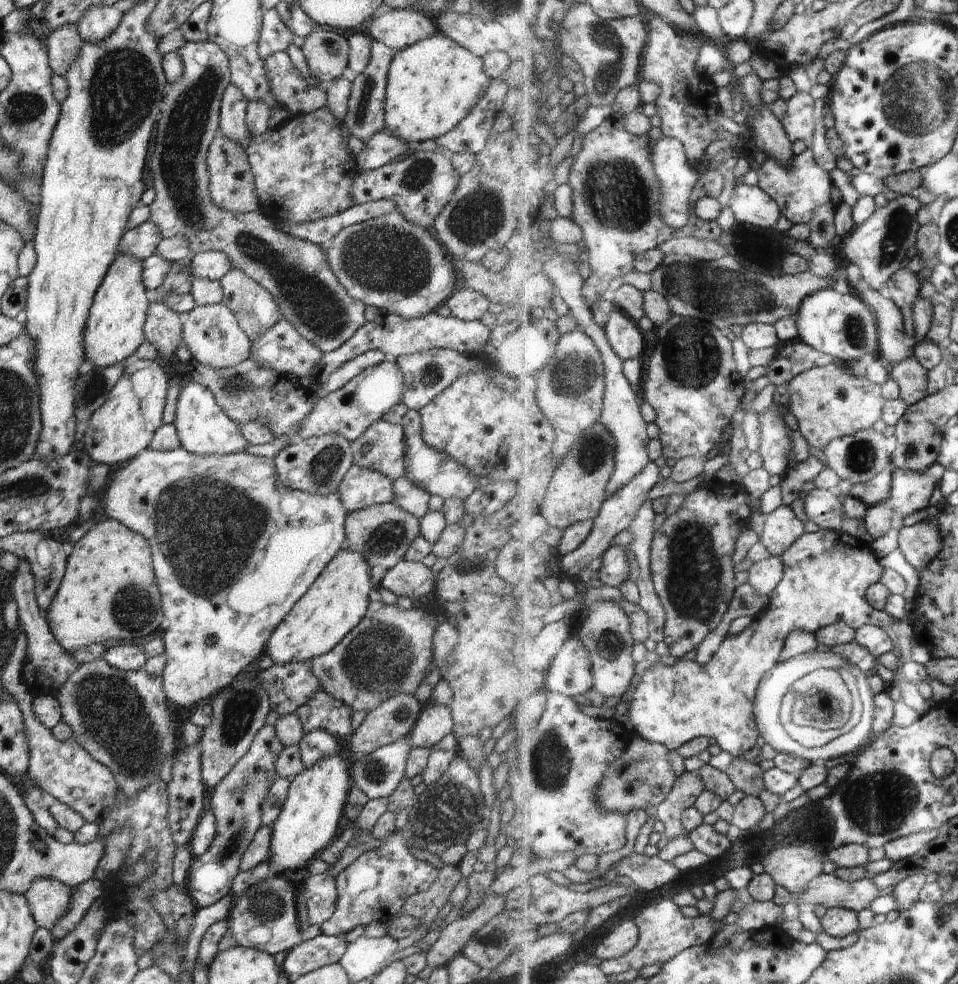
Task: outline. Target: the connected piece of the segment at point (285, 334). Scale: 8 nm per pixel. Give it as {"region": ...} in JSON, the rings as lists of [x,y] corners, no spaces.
{"region":[[[280,319],[266,334],[259,337],[256,342],[251,343],[249,357],[255,358],[266,368],[300,378],[313,374],[323,354],[318,347],[315,347],[315,344],[306,340],[294,328],[294,325],[290,324],[289,320]]]}

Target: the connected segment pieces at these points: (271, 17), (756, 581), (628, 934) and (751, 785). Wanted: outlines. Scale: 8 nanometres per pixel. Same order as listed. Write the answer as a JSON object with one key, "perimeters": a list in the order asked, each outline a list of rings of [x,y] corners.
{"perimeters":[[[[275,8],[268,9],[263,14],[260,34],[257,53],[264,60],[277,52],[286,51],[293,42],[298,43],[292,31],[282,22]]],[[[770,557],[768,560],[754,563],[750,573],[751,585],[758,595],[772,595],[785,577],[786,563],[782,557]]],[[[633,921],[622,922],[610,932],[597,948],[597,955],[602,960],[622,958],[632,952],[641,940],[641,929]]],[[[739,758],[726,771],[736,783],[737,790],[745,792],[747,795],[759,797],[762,790],[767,788],[765,783],[765,770],[754,760]]]]}

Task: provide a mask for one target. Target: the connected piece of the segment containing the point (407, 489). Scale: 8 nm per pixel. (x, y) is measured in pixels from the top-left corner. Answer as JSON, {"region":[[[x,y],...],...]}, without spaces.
{"region":[[[406,476],[393,480],[393,501],[405,511],[421,519],[429,511],[429,495]]]}

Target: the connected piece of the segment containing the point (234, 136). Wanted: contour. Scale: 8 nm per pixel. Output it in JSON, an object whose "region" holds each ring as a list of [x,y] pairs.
{"region":[[[231,82],[224,91],[219,110],[219,130],[226,138],[237,142],[244,152],[252,136],[246,124],[248,103],[242,90]]]}

